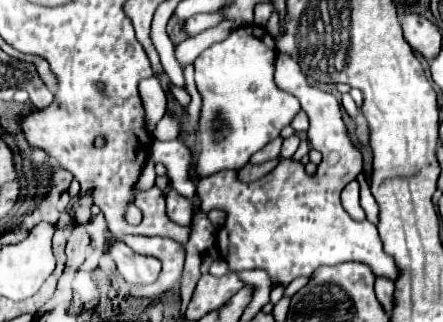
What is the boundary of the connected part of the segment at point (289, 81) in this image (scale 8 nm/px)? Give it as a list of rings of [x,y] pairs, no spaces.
[[[278,54],[276,84],[300,100],[302,110],[310,118],[308,138],[312,146],[326,156],[314,176],[304,172],[302,162],[280,160],[272,172],[248,184],[236,180],[236,170],[220,170],[198,180],[196,190],[204,200],[202,210],[220,208],[228,212],[224,226],[220,226],[216,234],[220,256],[234,272],[252,268],[266,270],[274,284],[290,284],[298,276],[312,276],[318,266],[336,266],[340,262],[366,264],[374,276],[396,282],[400,268],[392,256],[382,250],[376,226],[352,220],[340,204],[340,192],[362,171],[363,157],[348,138],[338,100],[328,92],[312,88],[290,54]]]

